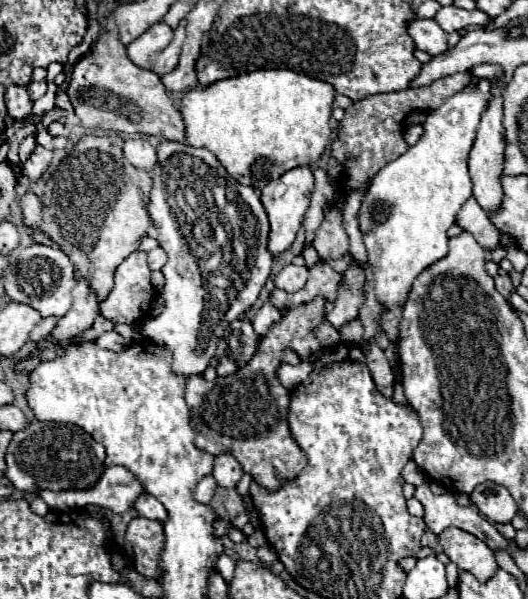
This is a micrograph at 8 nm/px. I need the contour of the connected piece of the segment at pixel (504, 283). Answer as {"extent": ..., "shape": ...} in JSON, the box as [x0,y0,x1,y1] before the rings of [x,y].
{"extent":[494,275,512,299],"shape":[[[496,275],[494,281],[496,281],[496,289],[508,299],[510,293],[512,293],[512,281],[510,281],[510,277],[508,275]]]}

